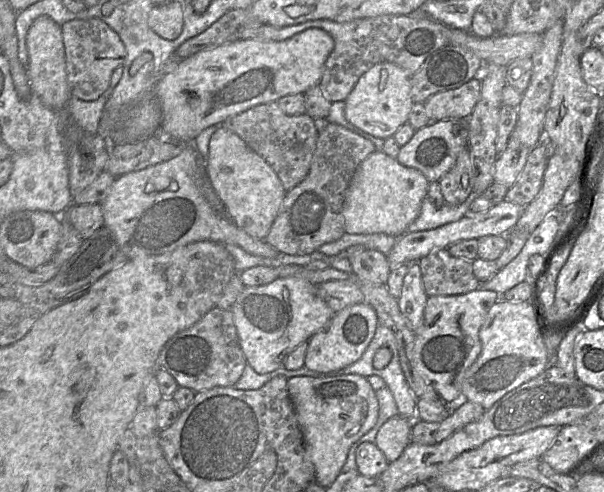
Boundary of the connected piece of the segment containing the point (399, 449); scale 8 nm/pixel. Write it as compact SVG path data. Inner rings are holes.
M399 414L389 418L378 430L374 444L386 460L395 461L411 442L412 423Z

